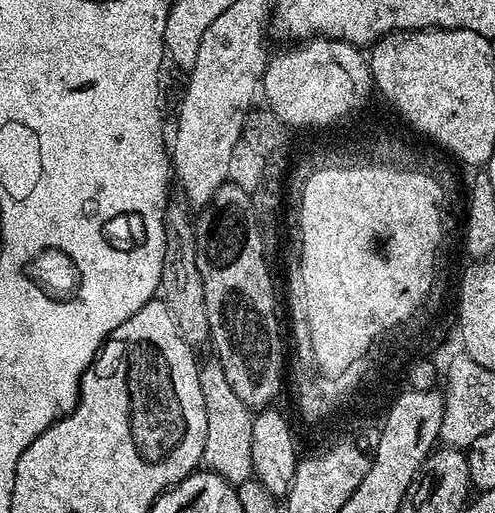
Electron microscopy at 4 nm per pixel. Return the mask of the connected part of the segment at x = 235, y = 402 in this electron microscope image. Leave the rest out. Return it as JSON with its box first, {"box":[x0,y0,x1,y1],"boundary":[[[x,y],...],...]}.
{"box":[199,360,253,484],"boundary":[[[218,360],[203,362],[199,367],[201,396],[205,400],[205,448],[202,465],[232,484],[253,477],[253,411],[233,392],[225,380],[225,368]]]}

